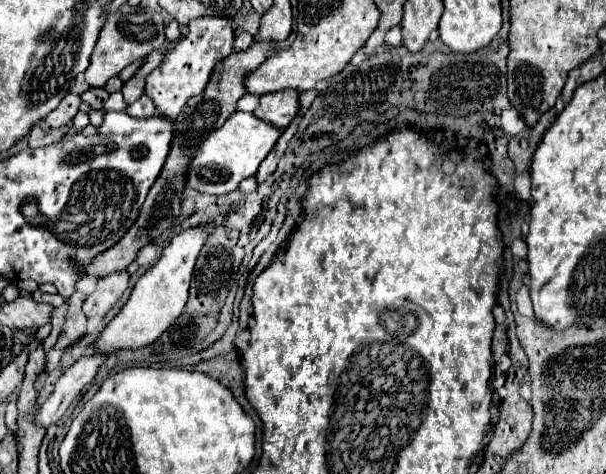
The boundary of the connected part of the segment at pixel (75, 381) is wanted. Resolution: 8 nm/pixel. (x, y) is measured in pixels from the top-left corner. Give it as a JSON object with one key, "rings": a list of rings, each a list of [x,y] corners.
{"rings":[[[90,353],[90,355],[80,357],[70,369],[66,369],[64,375],[56,381],[54,391],[48,397],[48,401],[38,409],[36,425],[44,429],[48,425],[54,425],[76,401],[76,397],[82,393],[82,387],[86,387],[94,379],[98,367],[104,361],[106,361],[106,355]]]}

